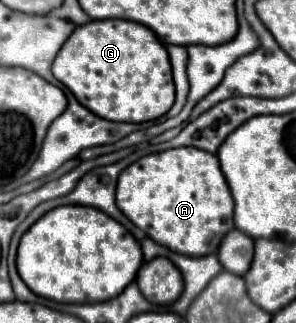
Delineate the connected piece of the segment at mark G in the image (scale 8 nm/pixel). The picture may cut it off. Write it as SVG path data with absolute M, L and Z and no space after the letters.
M105 19L79 25L73 35L65 41L59 55L53 61L53 75L61 81L83 107L89 107L95 115L109 121L123 123L143 123L165 115L175 101L175 85L171 77L171 65L165 45L149 31L149 27L125 21L125 19Z

